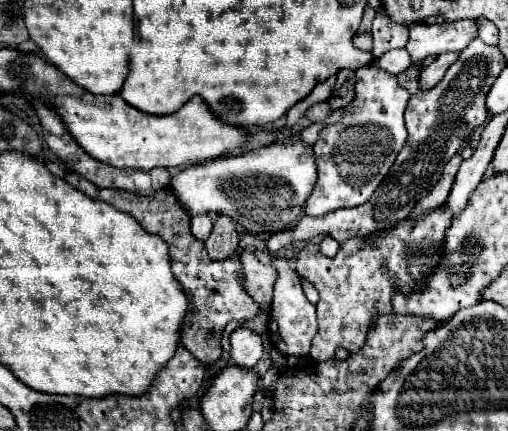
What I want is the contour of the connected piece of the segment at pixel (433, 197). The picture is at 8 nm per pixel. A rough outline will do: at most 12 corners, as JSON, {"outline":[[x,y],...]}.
{"outline":[[458,152],[444,166],[438,184],[416,204],[410,218],[438,208],[448,200],[456,170]]}

